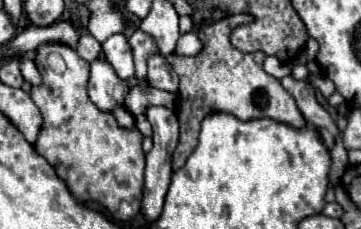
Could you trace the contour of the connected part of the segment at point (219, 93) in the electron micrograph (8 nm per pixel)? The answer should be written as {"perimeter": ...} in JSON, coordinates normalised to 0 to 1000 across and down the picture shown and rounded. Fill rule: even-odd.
{"perimeter":[[[629,70],[618,87],[601,87],[590,105],[562,105],[546,122],[546,157],[562,192],[562,218],[546,245],[496,245],[468,236],[463,271],[496,332],[496,472],[490,515],[501,550],[501,603],[490,629],[490,655],[479,672],[479,742],[507,725],[529,655],[546,638],[551,603],[551,550],[557,524],[584,489],[629,489],[645,498],[662,524],[695,524],[695,515],[756,515],[773,533],[795,533],[806,550],[845,550],[845,515],[817,463],[817,437],[806,410],[778,376],[778,358],[756,332],[745,332],[717,245],[734,245],[729,227],[706,236],[673,236],[651,218],[634,183],[634,148],[651,114],[684,96],[679,79]]]}

